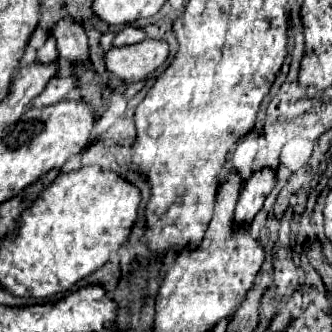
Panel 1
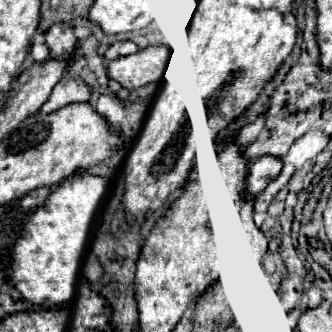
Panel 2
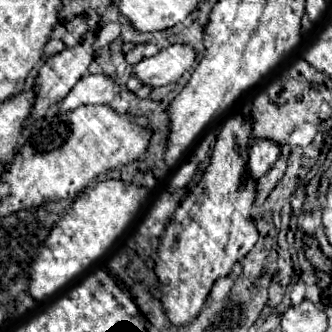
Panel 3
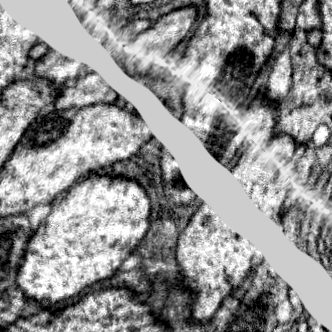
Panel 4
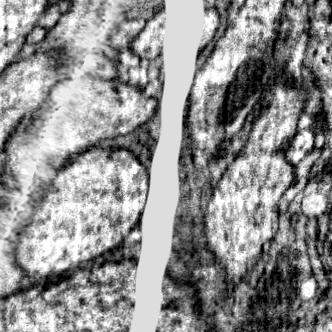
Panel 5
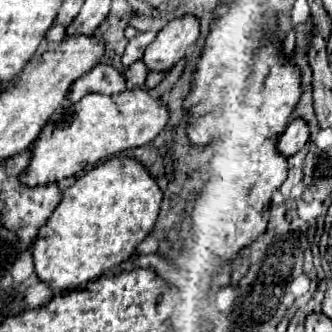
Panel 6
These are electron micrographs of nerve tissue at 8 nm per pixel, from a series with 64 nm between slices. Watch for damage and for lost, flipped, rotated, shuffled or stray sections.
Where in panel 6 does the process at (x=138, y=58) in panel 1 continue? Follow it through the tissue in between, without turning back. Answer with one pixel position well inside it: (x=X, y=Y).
(x=178, y=37)

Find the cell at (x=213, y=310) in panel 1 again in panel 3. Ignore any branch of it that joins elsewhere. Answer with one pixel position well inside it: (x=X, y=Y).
(x=215, y=231)

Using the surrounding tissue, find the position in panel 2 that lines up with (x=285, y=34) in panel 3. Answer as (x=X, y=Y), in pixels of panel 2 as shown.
(x=276, y=1)

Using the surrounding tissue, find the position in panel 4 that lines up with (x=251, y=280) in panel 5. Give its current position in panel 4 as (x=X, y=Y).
(x=237, y=293)

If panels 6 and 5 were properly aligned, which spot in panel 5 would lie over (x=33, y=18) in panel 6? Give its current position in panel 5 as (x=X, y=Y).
(x=19, y=18)

